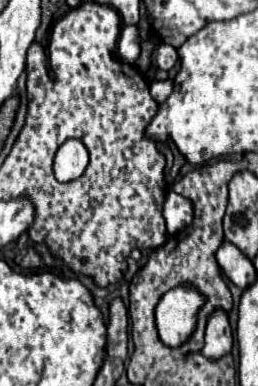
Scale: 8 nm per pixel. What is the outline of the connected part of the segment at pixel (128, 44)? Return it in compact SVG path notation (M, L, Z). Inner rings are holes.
M129 25L129 27L123 27L121 31L121 37L119 37L119 55L125 63L133 65L135 59L139 57L141 53L141 45L139 45L139 29L137 25Z

